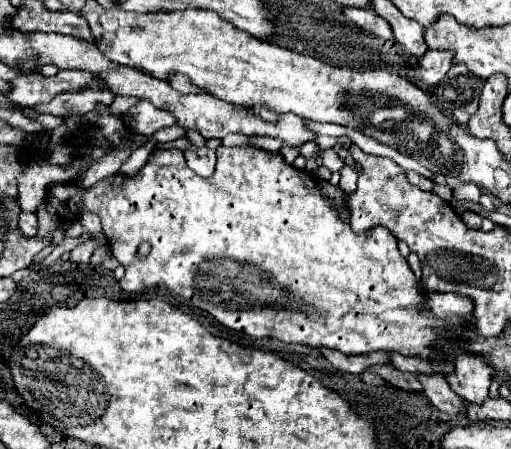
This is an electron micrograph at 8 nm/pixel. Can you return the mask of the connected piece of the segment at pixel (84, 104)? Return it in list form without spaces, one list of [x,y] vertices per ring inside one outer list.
[[[99,74],[95,76],[99,84],[99,92],[93,92],[91,88],[87,90],[73,90],[73,92],[63,92],[57,94],[49,104],[39,104],[33,106],[31,110],[23,110],[23,116],[35,120],[39,114],[55,114],[55,116],[83,116],[91,110],[95,110],[97,104],[111,104],[113,100],[107,100],[105,96],[111,94],[107,88],[103,88],[103,78]]]

